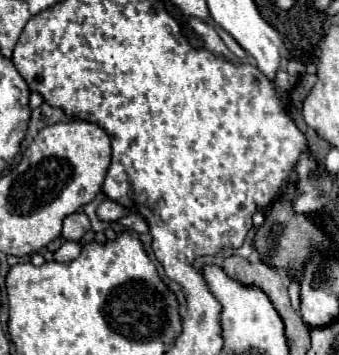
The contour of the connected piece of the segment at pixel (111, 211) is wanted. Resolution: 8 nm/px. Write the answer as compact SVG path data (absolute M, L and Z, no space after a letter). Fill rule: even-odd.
M105 199L99 207L97 207L97 217L101 219L101 221L117 221L119 217L123 217L123 215L127 215L129 211L123 207L123 205L119 205L119 203L115 203L115 201L109 201L109 199Z

